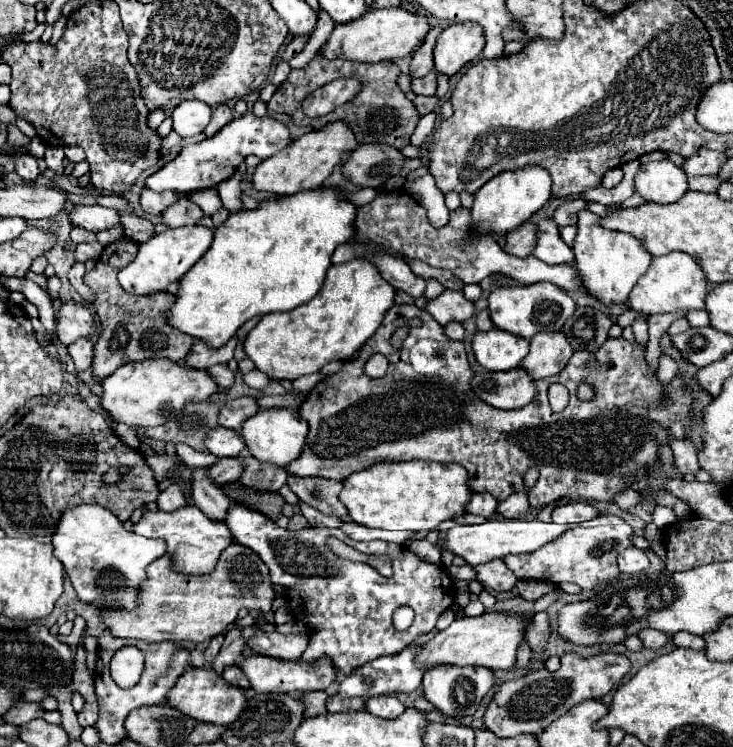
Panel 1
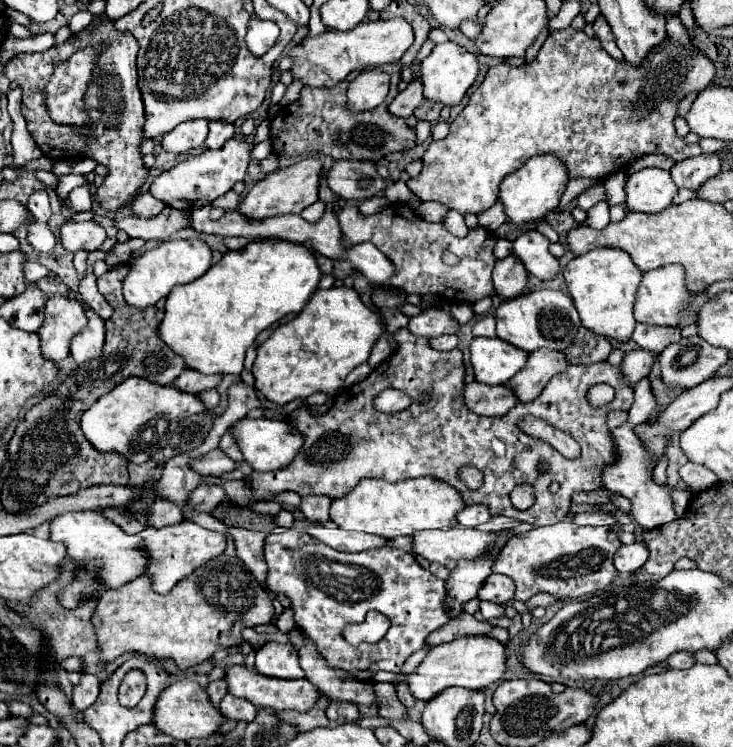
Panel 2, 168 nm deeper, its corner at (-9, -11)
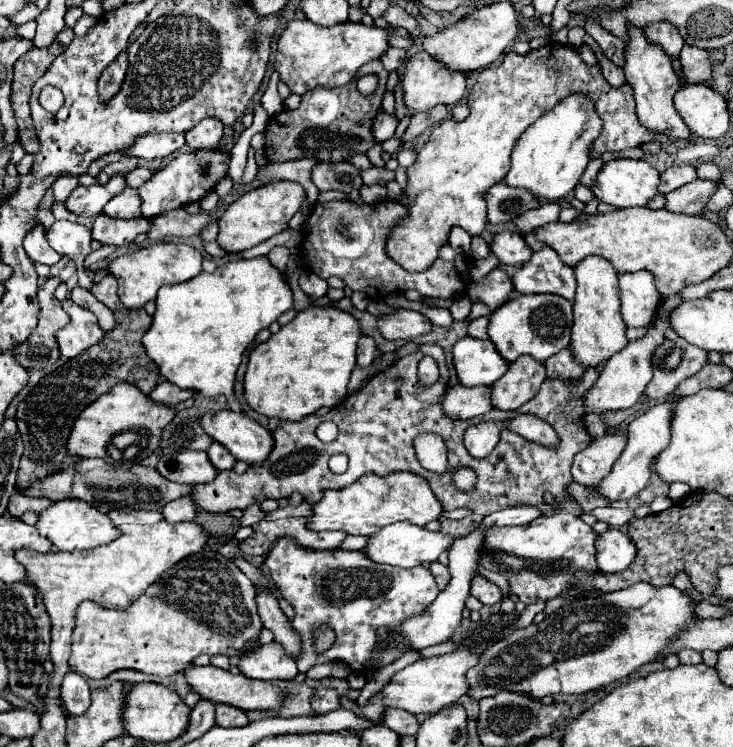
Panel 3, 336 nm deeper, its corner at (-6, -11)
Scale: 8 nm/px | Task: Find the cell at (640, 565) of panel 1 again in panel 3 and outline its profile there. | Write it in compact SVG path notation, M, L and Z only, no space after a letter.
M611 528L605 534L601 534L597 538L595 546L597 546L599 570L607 572L607 574L621 572L637 556L635 542L627 534L623 534L621 530L617 530L617 528Z

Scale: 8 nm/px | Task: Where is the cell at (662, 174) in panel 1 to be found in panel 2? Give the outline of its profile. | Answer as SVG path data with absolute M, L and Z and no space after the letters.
M644 168L636 174L626 176L626 208L630 212L662 212L672 204L676 196L676 184L670 180L670 174L662 168Z

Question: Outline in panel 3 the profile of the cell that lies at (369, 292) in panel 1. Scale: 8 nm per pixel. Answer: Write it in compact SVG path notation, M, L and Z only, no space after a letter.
M309 306L303 312L281 326L277 334L263 344L259 344L249 354L249 364L245 372L245 398L253 410L265 416L277 416L281 420L301 420L307 414L313 414L321 406L337 406L339 400L347 396L347 382L355 368L355 350L359 338L363 336L361 324L349 312L343 312L333 306Z

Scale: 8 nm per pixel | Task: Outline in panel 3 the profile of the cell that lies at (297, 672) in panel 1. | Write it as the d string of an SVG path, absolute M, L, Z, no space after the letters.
M191 666L185 670L187 682L195 692L201 694L201 698L211 700L215 704L231 704L241 710L267 710L267 708L279 708L287 696L283 696L283 690L273 684L273 682L261 682L261 680L251 680L243 674L231 674L223 668L217 666Z

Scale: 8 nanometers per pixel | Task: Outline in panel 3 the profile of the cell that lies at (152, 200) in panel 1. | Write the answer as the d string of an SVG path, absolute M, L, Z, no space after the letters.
M125 188L119 196L107 202L103 214L109 214L113 218L139 218L141 216L139 208L141 208L139 194L133 188Z

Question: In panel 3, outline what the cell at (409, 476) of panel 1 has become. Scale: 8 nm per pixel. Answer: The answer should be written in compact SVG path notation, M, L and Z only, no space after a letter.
M395 472L389 476L365 474L355 484L323 492L323 498L313 506L313 518L311 522L307 520L307 526L313 530L343 530L347 534L371 536L371 532L379 532L387 524L411 520L411 514L417 514L419 524L439 520L443 514L427 480L411 472Z

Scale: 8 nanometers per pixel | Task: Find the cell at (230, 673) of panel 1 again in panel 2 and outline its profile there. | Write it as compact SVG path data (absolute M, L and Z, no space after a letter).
M226 696L220 704L222 716L228 720L236 720L236 722L252 722L256 718L256 708L254 704L250 704L248 700L236 698L236 696Z

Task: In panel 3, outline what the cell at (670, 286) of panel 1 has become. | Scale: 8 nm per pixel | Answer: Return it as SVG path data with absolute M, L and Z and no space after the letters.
M641 270L619 276L621 290L621 314L627 326L645 328L653 322L663 296L655 288L655 276Z

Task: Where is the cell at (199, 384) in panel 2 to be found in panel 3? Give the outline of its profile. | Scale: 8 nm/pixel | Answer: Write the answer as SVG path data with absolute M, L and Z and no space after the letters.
M161 380L159 386L149 394L155 402L161 402L161 404L167 404L167 406L177 406L179 402L187 400L187 398L193 398L197 392L187 392L183 388L175 388L175 384L171 384L169 380Z

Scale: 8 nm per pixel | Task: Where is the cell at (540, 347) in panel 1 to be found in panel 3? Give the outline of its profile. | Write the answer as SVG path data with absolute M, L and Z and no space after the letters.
M521 356L515 360L515 364L509 364L503 378L491 386L495 408L517 410L535 398L545 380L547 372L543 372L543 364L531 356Z

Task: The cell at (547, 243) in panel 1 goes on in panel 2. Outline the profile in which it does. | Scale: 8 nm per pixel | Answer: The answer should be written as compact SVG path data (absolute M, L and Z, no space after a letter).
M536 230L520 234L512 242L512 254L524 264L524 268L540 280L550 280L560 272L558 260L548 252L550 242Z

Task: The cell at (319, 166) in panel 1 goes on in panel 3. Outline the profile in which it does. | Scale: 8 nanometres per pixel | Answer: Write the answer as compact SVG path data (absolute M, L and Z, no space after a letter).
M281 180L281 182L263 184L263 186L247 192L247 194L243 194L239 200L235 200L225 210L225 214L219 218L217 242L227 252L241 252L245 248L257 246L259 242L283 232L285 228L289 228L289 220L299 212L305 198L307 198L307 194L299 182Z

